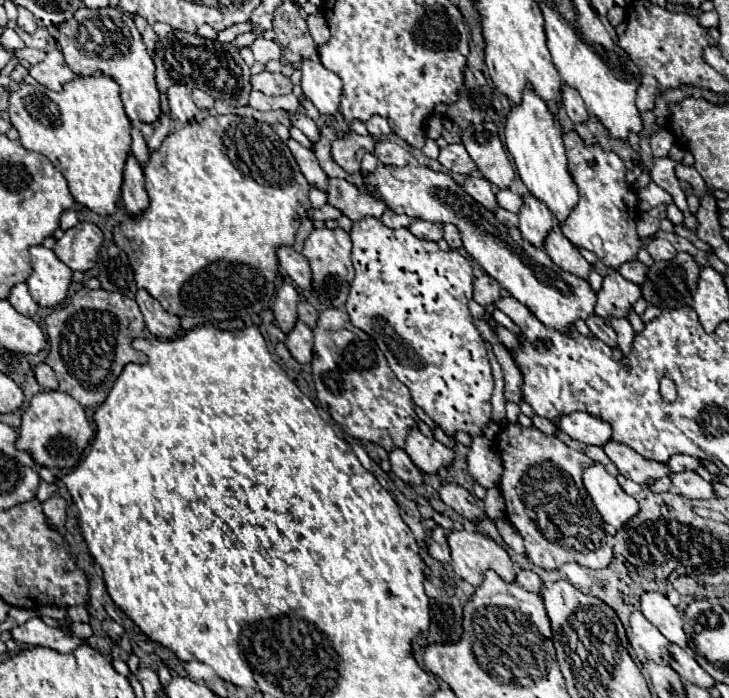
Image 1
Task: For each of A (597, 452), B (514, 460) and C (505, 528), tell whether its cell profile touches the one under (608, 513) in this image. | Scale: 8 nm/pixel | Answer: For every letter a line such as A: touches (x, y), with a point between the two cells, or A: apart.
A: touches (605, 467)
B: touches (590, 496)
C: apart

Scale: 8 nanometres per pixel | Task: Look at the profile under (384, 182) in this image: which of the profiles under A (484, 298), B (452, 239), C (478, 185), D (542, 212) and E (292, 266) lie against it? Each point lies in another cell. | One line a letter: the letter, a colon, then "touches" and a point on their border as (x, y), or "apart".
A: touches (495, 280)
B: touches (458, 231)
C: touches (476, 200)
D: touches (526, 240)
E: apart

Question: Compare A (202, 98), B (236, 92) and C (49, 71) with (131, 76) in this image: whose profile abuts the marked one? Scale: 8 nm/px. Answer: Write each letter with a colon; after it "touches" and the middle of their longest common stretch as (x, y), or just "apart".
A: apart
B: touches (152, 59)
C: touches (66, 61)

